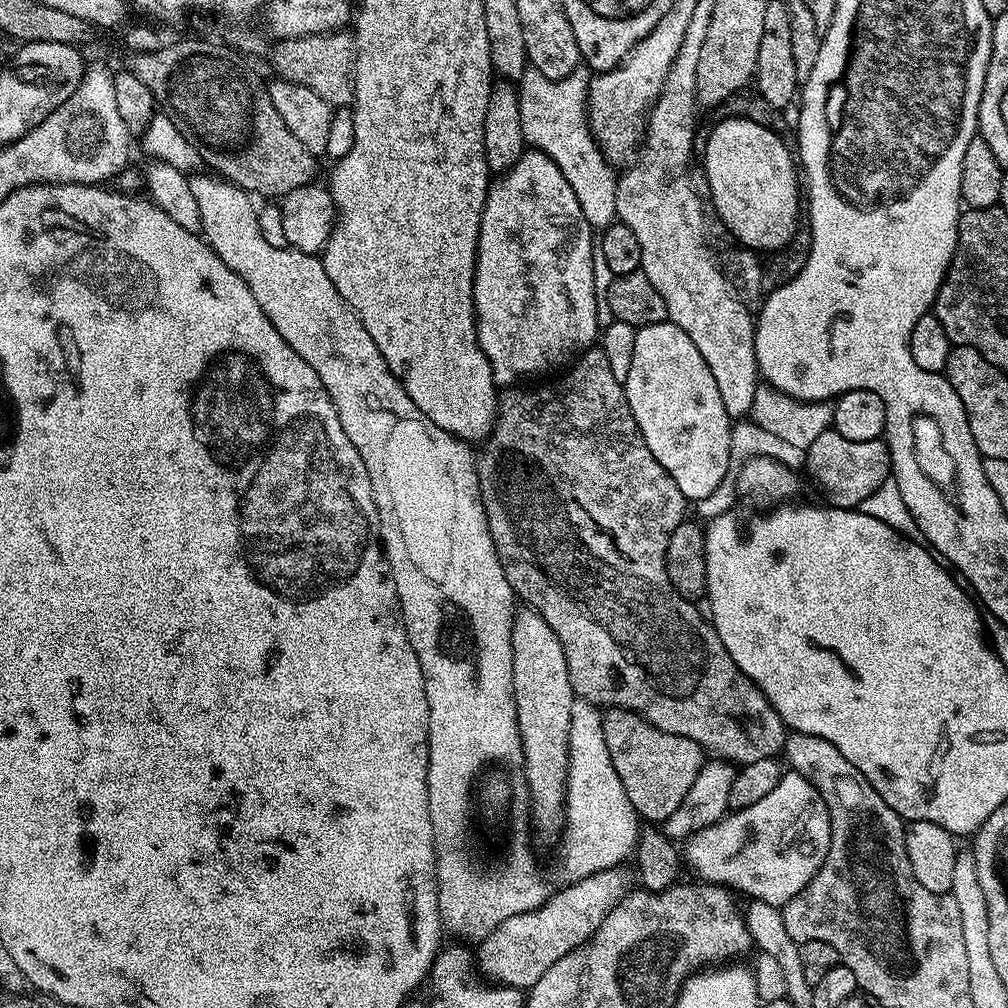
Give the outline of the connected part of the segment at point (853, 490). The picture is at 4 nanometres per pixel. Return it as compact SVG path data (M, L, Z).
M829 430L810 442L804 453L804 468L831 507L859 509L860 504L882 486L882 482L890 479L892 459L883 439L853 442L851 438L842 438L842 434Z

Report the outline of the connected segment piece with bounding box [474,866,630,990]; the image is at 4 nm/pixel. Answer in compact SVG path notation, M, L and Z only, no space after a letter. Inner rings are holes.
M617 866L572 880L561 892L553 891L539 908L506 918L506 922L479 941L480 949L475 949L479 975L506 988L532 988L558 958L584 944L602 926L606 914L628 895L630 885L624 870Z

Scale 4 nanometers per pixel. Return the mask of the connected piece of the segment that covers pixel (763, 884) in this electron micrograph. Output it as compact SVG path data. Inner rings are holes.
M788 770L766 798L758 798L754 806L729 811L717 824L688 837L682 856L701 881L729 886L763 904L783 906L818 874L826 850L830 850L826 802L822 802L818 790L802 774Z

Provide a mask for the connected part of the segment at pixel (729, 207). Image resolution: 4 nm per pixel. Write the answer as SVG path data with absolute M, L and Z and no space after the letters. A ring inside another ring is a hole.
M724 120L708 136L704 144L704 165L702 171L708 179L712 195L711 207L716 207L720 220L737 236L739 243L749 250L761 253L784 248L796 236L796 223L801 223L800 184L796 181L798 164L788 153L788 148L767 128L756 120Z

